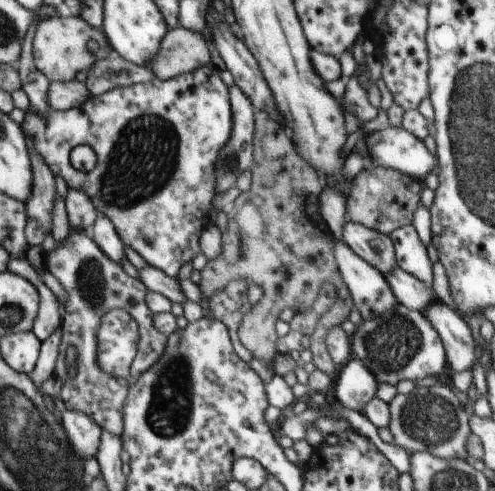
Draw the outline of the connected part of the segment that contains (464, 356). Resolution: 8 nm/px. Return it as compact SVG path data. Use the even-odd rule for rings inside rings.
M440 300L422 312L440 335L450 368L458 373L472 371L477 361L476 342L468 324Z

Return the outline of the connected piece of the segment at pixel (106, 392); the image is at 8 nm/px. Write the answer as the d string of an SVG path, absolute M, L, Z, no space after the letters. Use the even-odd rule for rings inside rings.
M74 231L61 245L56 245L54 251L47 253L45 258L48 262L48 274L54 275L65 288L67 294L67 301L64 306L64 316L62 316L63 335L61 336L61 343L59 346L59 355L54 367L54 375L63 382L63 389L59 397L64 402L65 407L69 411L78 411L89 416L95 423L98 423L104 431L108 431L115 437L120 439L122 444L122 434L124 434L125 415L124 408L128 400L130 384L127 384L128 379L114 378L112 375L104 372L98 362L98 334L99 327L102 324L102 318L110 312L117 309L124 310L136 321L139 330L139 346L138 354L132 361L132 376L131 380L138 379L144 375L167 350L167 341L169 338L160 332L153 323L154 313L146 305L144 298L148 289L146 285L134 278L128 276L118 263L108 258L105 253L101 251L101 247L96 246L96 242L92 239L90 233L84 231ZM69 346L74 346L78 352L78 373L75 376L70 376L67 373L68 366L66 366L65 352Z

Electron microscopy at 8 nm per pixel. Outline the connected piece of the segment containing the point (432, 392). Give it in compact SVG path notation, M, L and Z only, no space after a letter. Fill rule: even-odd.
M439 380L428 387L416 384L407 394L398 393L389 403L389 411L391 417L387 427L392 433L393 442L409 454L427 452L447 461L456 458L472 461L466 451L466 442L471 433L469 416L452 389Z

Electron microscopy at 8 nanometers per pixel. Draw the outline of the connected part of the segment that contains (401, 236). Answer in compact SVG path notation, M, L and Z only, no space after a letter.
M412 224L394 230L389 234L394 243L395 257L402 270L412 274L424 284L432 285L432 265L427 246L418 237Z

